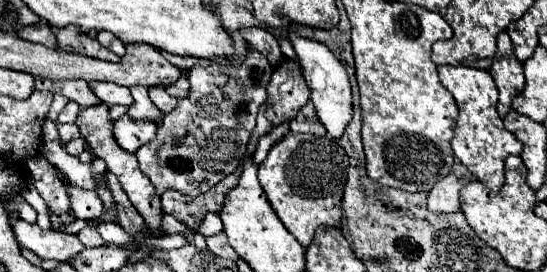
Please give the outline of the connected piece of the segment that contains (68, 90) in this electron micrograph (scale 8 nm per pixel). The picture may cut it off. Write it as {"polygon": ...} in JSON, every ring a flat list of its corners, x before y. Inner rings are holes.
{"polygon":[[37,78,37,80,35,80,35,88,37,88,37,90,49,90,49,92,53,92,53,94,63,94,65,98,77,102,81,108,89,108,89,106,99,104,97,96,91,92,91,88,87,86,85,80,55,82,55,80]]}

